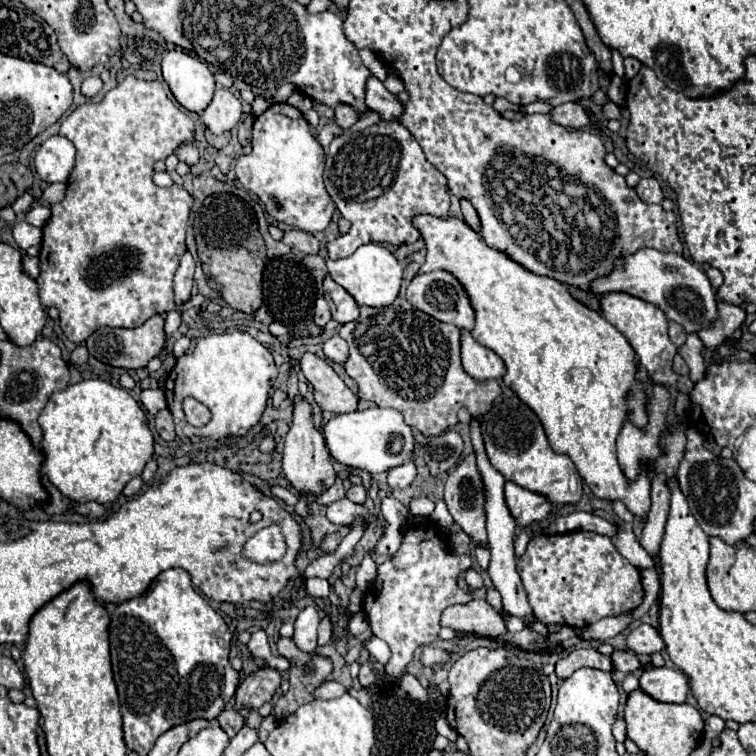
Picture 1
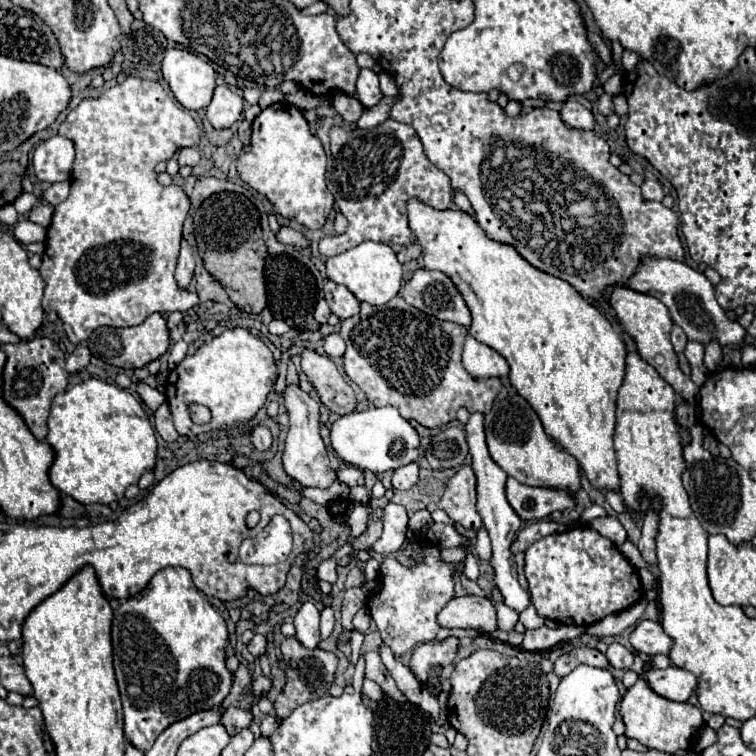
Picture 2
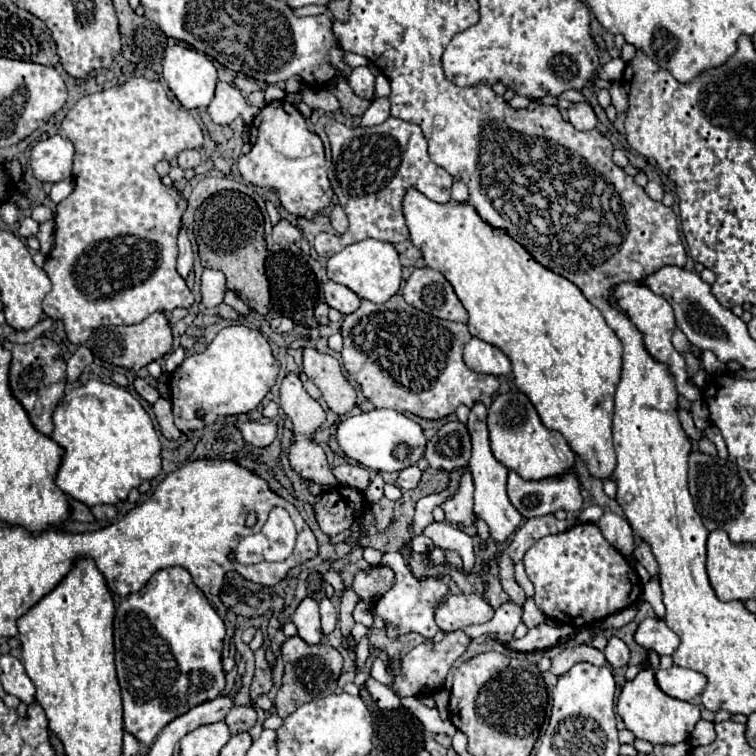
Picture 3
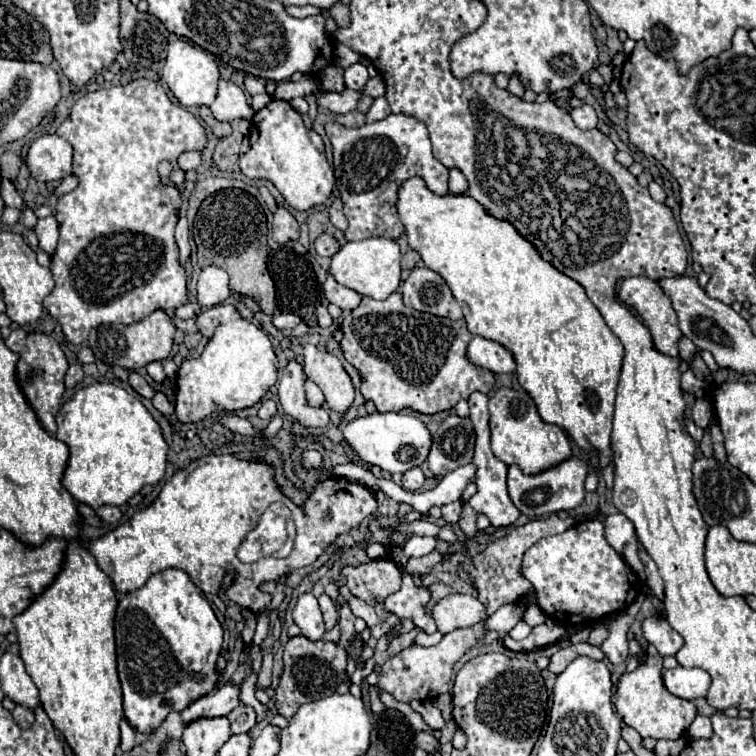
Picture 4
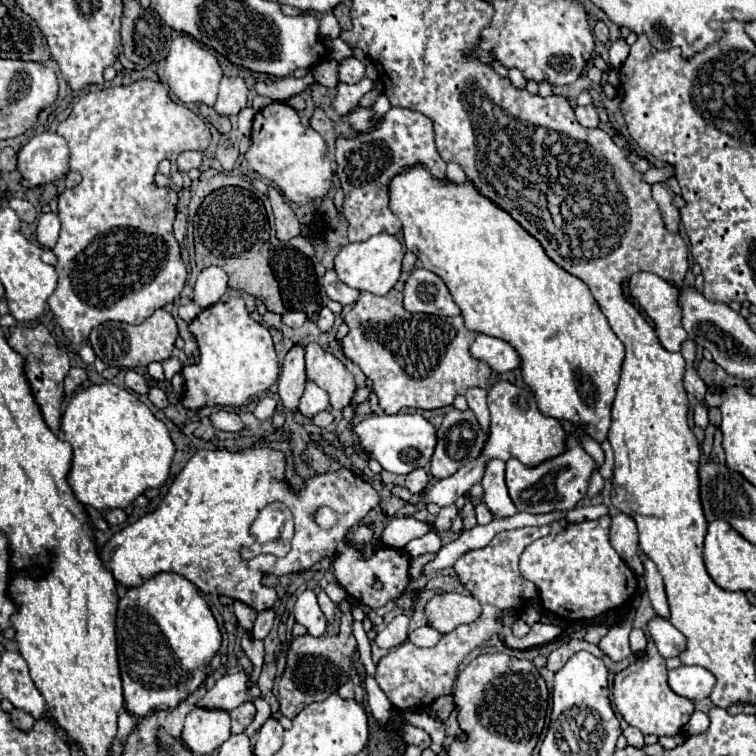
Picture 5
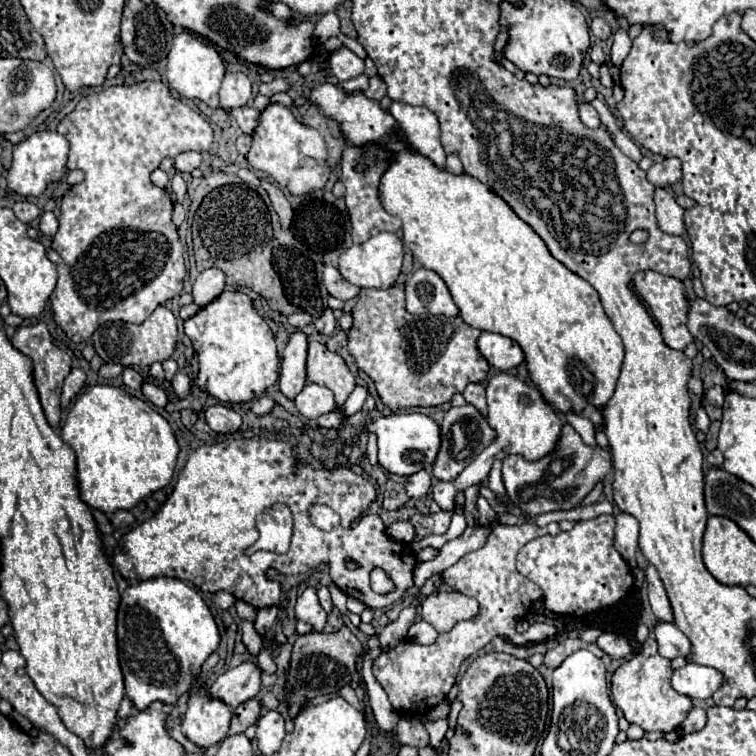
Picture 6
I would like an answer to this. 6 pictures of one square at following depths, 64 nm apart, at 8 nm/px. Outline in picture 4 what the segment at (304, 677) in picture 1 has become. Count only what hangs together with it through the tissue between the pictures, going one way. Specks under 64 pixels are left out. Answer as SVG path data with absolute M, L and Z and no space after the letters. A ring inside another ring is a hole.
M344 604L340 610L340 640L338 642L326 642L326 640L308 640L306 636L290 638L284 648L284 672L280 676L280 684L276 688L276 708L278 714L284 718L292 718L298 708L306 702L320 700L324 696L330 696L336 692L336 688L346 680L346 660L348 660L348 646L354 640L354 620L350 606Z

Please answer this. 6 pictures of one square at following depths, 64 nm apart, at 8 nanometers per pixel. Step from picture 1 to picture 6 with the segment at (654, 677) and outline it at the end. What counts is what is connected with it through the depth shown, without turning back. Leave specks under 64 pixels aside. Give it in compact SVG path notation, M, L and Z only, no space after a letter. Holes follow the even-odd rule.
M688 662L684 668L678 668L672 674L674 690L690 698L710 698L722 682L724 676L720 670L696 662Z

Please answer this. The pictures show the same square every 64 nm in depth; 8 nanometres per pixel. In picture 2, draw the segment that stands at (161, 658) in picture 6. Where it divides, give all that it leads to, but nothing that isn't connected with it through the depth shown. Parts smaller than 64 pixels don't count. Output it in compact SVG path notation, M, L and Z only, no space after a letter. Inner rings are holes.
M164 568L148 586L114 610L114 670L124 704L124 734L142 752L168 724L192 712L220 706L232 688L226 670L228 630L224 618L194 586L184 568Z

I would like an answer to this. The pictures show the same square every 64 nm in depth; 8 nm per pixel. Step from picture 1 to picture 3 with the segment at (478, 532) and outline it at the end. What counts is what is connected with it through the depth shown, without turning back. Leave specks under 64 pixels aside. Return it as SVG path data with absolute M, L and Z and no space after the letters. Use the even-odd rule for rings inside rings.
M464 472L460 480L458 492L442 504L446 520L452 524L464 524L470 526L474 522L474 510L472 510L472 494L474 494L474 484L470 472Z

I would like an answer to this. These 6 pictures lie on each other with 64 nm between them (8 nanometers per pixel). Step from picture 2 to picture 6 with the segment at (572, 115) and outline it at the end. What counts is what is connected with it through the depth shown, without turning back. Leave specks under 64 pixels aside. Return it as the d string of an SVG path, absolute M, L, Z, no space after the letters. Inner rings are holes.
M580 104L580 120L588 126L588 128L598 128L602 122L598 118L598 112L594 110L592 104Z

